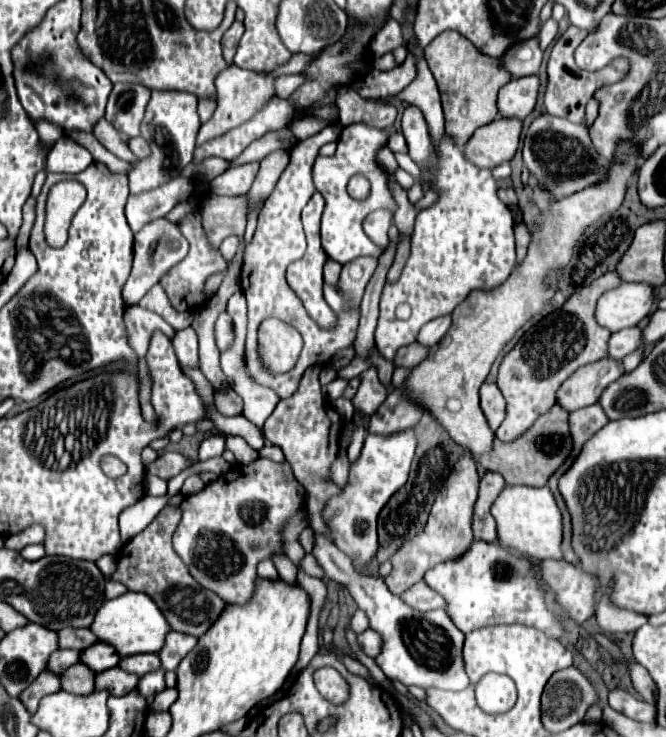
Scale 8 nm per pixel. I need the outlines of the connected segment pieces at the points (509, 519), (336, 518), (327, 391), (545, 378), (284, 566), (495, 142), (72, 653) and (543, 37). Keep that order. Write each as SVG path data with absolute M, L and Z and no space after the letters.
M506 486L500 492L500 496L496 498L496 502L492 504L492 516L498 522L498 542L502 546L518 550L518 554L528 556L528 558L536 558L536 560L546 560L546 558L562 560L564 558L562 556L562 512L560 512L556 498L548 486L544 486L544 488Z
M412 428L394 432L390 436L368 434L360 458L350 466L348 486L344 488L342 494L338 494L338 498L330 498L324 510L326 522L330 524L330 532L334 536L334 544L362 566L366 566L378 550L378 536L376 536L378 512L384 508L390 496L406 484L416 444L418 438Z
M337 377L329 384L322 386L322 393L329 402L331 402L331 398L333 402L334 400L339 398L339 396L340 397L342 396L347 386L347 383L348 383L347 380Z
M606 272L590 286L576 292L560 310L540 320L504 356L498 370L498 388L502 390L508 406L506 418L496 430L496 438L500 438L502 442L512 442L514 438L520 438L542 414L546 414L546 410L550 410L556 404L554 398L558 386L562 386L566 378L570 378L580 366L586 366L588 362L596 362L608 356L608 340L612 332L606 330L604 326L598 326L594 310L598 298L606 290L614 290L614 286L620 284L622 278L616 272Z
M276 556L272 562L276 564L276 570L278 570L280 578L282 578L286 584L296 584L296 566L294 566L288 558L284 558L284 556L278 558L278 556Z
M496 118L494 122L478 128L468 140L464 154L478 168L494 168L510 162L518 150L522 134L522 120Z
M60 648L56 650L52 656L50 656L50 662L48 662L48 670L52 670L54 674L62 674L66 668L70 668L72 664L80 662L80 650L66 650L66 648Z
M548 18L540 30L540 48L546 50L546 46L556 38L558 34L558 22L554 18Z

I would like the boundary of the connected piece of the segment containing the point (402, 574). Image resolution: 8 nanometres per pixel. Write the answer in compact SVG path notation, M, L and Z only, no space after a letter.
M464 454L456 462L452 474L446 478L442 490L438 492L438 498L430 510L424 530L418 532L412 540L408 540L402 548L398 548L390 558L392 572L384 578L384 582L392 594L400 596L410 586L424 580L426 570L442 562L458 560L462 554L466 554L466 550L470 550L470 544L474 542L472 516L474 516L474 502L478 498L478 482L480 478L476 472L476 462L470 454Z

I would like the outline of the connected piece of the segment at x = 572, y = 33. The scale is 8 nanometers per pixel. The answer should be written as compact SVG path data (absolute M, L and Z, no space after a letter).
M570 26L560 36L560 40L554 44L554 48L550 52L550 60L548 60L548 88L544 94L544 106L546 106L548 114L566 118L570 122L584 122L586 120L586 104L594 96L594 92L606 84L620 82L630 72L630 62L626 58L616 58L614 62L610 62L606 68L602 68L598 72L586 72L586 70L578 68L574 62L574 50L586 38L586 34L588 32Z

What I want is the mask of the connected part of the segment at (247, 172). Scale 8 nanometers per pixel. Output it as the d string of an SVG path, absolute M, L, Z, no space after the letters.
M250 162L240 168L230 168L220 176L216 176L210 182L210 188L214 194L220 194L220 196L242 196L250 190L258 174L258 168L260 168L260 162Z

